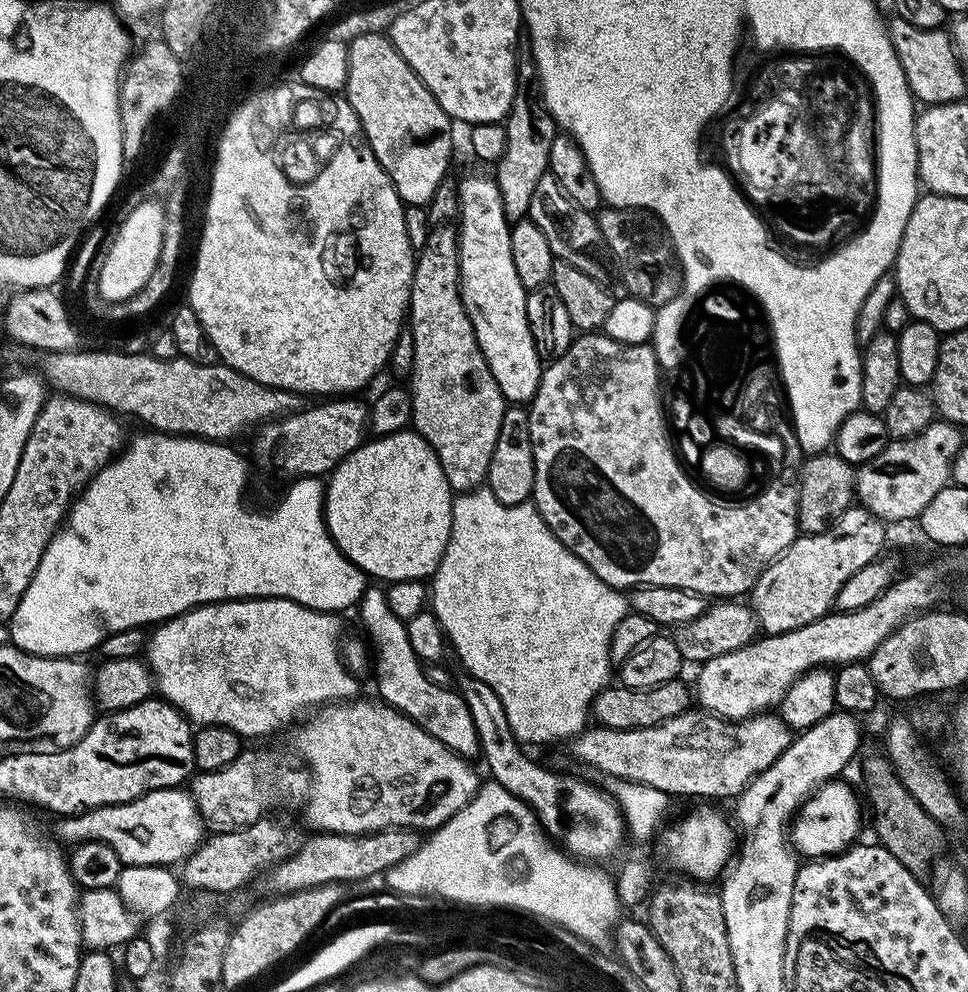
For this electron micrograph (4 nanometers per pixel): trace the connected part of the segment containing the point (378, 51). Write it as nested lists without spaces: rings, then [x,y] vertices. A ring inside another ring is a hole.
[[[364,30],[350,40],[346,98],[374,150],[374,158],[378,158],[400,199],[408,206],[428,206],[435,191],[445,183],[444,175],[452,160],[454,124],[380,30]]]

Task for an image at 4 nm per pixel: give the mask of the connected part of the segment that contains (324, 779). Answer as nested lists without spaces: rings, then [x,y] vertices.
[[[357,698],[321,707],[315,714],[309,715],[303,722],[295,725],[294,731],[296,733],[292,736],[292,744],[296,747],[297,754],[308,763],[308,768],[312,771],[313,778],[316,779],[316,789],[313,792],[311,789],[310,795],[303,805],[303,808],[305,807],[305,822],[317,833],[333,832],[334,834],[346,834],[347,836],[361,836],[367,832],[381,832],[387,828],[406,828],[409,830],[425,830],[424,828],[435,830],[441,828],[447,820],[454,818],[454,814],[458,814],[458,810],[462,810],[462,806],[466,806],[475,798],[476,791],[479,790],[482,783],[482,777],[468,765],[471,763],[465,757],[458,755],[457,752],[450,751],[445,744],[438,742],[438,738],[426,734],[426,730],[422,730],[422,726],[415,724],[406,714],[402,714],[396,708],[391,708],[390,705],[381,702],[379,699],[364,699]]]

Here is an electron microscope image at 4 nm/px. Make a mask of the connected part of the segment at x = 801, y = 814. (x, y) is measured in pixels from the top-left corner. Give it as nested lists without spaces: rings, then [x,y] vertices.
[[[840,782],[823,783],[797,809],[790,824],[790,843],[801,857],[834,856],[843,852],[857,839],[861,801],[858,796],[856,801],[855,794],[846,785],[838,783]]]

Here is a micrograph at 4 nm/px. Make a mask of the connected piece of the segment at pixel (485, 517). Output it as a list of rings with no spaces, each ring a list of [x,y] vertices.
[[[487,486],[475,488],[472,492],[461,492],[453,499],[452,502],[452,529],[450,530],[450,538],[446,550],[440,559],[440,565],[436,567],[434,575],[430,580],[430,611],[438,618],[438,622],[442,622],[444,627],[444,635],[447,643],[456,651],[458,659],[464,663],[463,671],[469,676],[478,678],[482,682],[486,682],[486,686],[490,686],[490,690],[494,690],[494,694],[498,694],[498,699],[502,702],[502,707],[506,710],[506,722],[510,722],[510,730],[516,735],[517,740],[521,745],[529,746],[528,744],[552,744],[555,740],[571,741],[573,738],[585,731],[586,725],[590,720],[590,713],[592,711],[592,703],[598,693],[603,690],[609,683],[608,668],[610,669],[610,661],[608,655],[610,654],[610,638],[614,634],[614,628],[618,626],[618,622],[622,622],[622,618],[627,616],[630,611],[630,600],[627,595],[619,588],[612,588],[606,582],[602,582],[602,578],[595,576],[588,567],[586,567],[581,560],[570,551],[570,549],[557,538],[557,536],[548,529],[544,519],[540,517],[540,512],[536,505],[529,502],[527,504],[515,504],[514,506],[506,506],[502,502],[498,502],[498,498],[494,498],[494,494]]]

